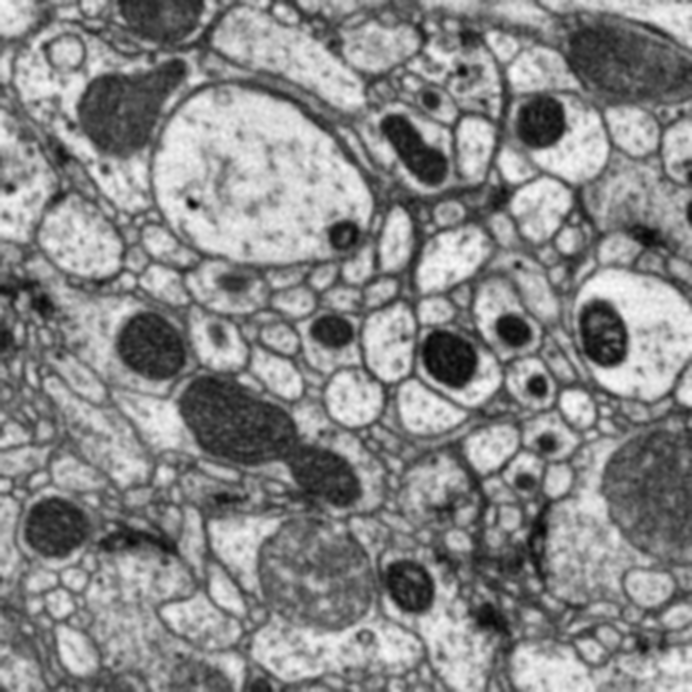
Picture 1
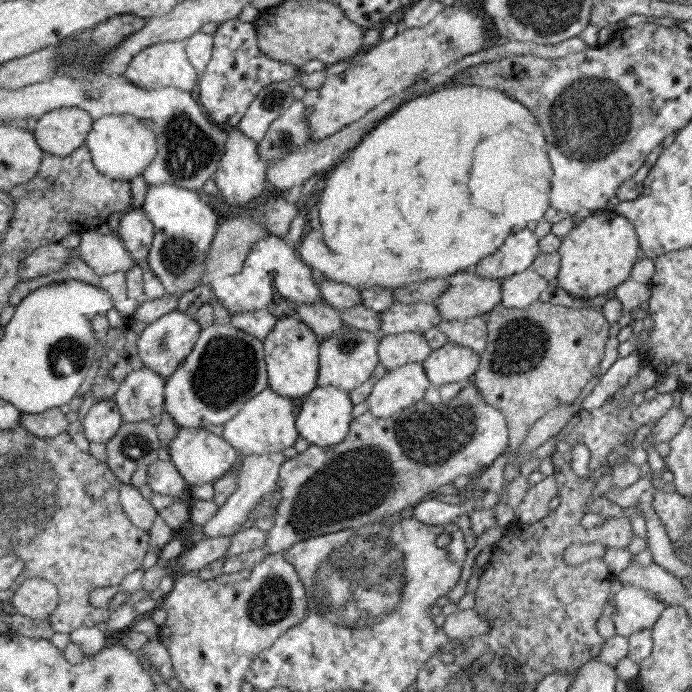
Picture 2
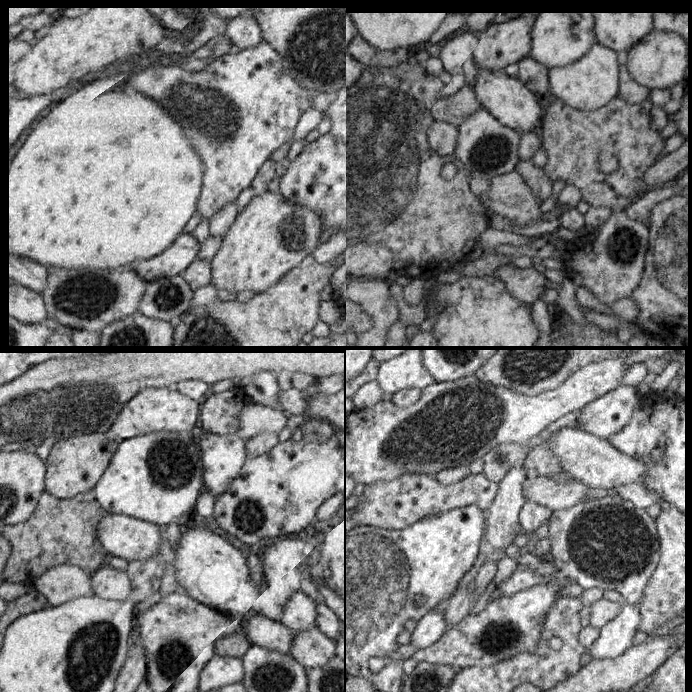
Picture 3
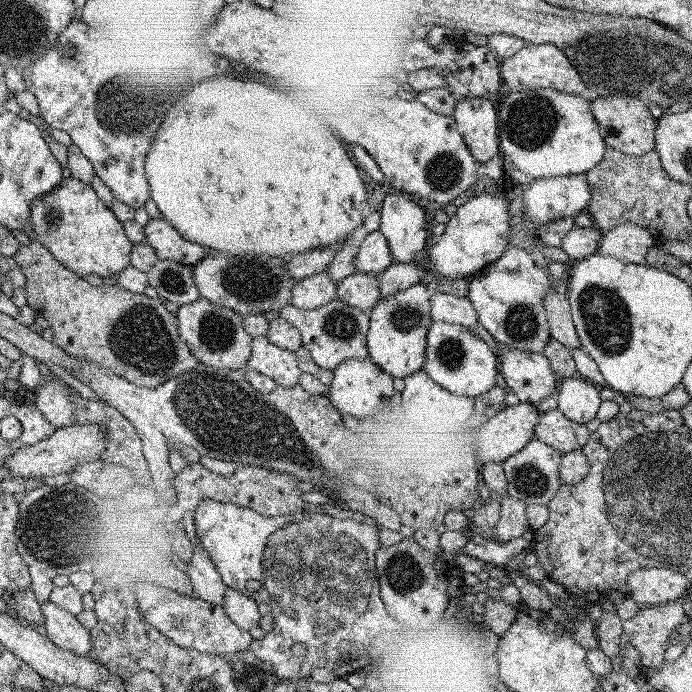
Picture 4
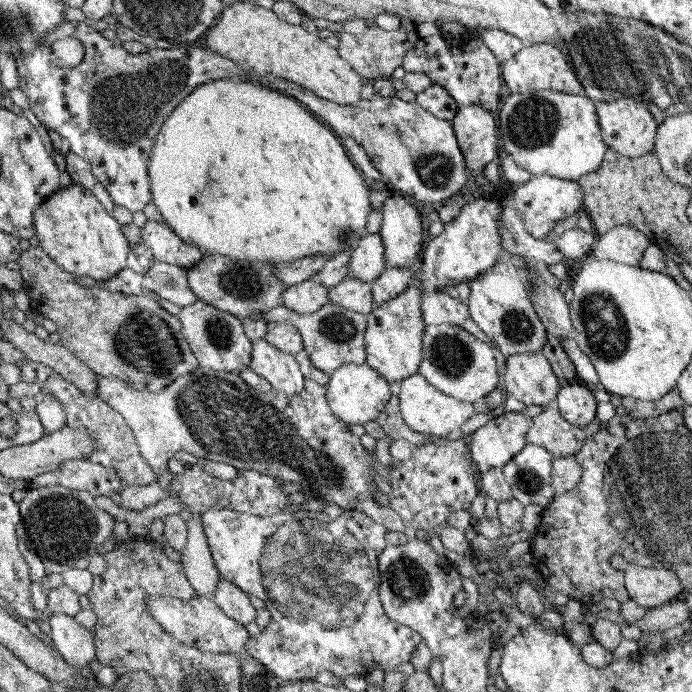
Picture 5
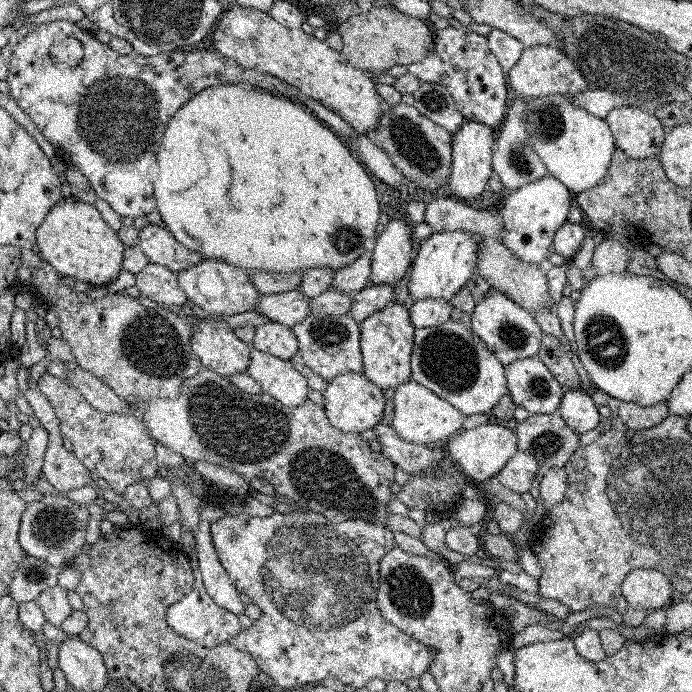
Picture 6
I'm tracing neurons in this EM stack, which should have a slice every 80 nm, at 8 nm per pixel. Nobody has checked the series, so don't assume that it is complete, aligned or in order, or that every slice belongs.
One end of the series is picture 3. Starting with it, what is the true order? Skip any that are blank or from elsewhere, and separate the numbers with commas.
3, 4, 5, 1, 6, 2

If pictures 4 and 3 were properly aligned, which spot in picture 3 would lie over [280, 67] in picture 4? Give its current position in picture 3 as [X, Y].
[83, 65]

